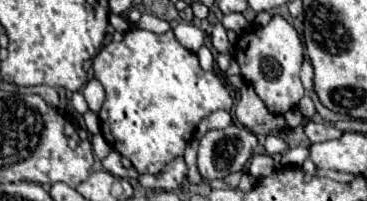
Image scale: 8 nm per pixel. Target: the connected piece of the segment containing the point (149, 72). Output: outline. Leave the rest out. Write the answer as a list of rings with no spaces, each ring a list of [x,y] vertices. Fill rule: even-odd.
[[[131,28],[125,32],[121,42],[109,42],[101,48],[101,52],[93,58],[93,72],[105,88],[105,102],[99,114],[101,134],[111,144],[111,148],[131,160],[139,174],[155,174],[171,160],[183,156],[185,146],[201,118],[215,110],[231,112],[233,108],[233,98],[223,80],[215,72],[205,72],[199,66],[195,52],[183,48],[173,30],[155,34],[143,28]]]

